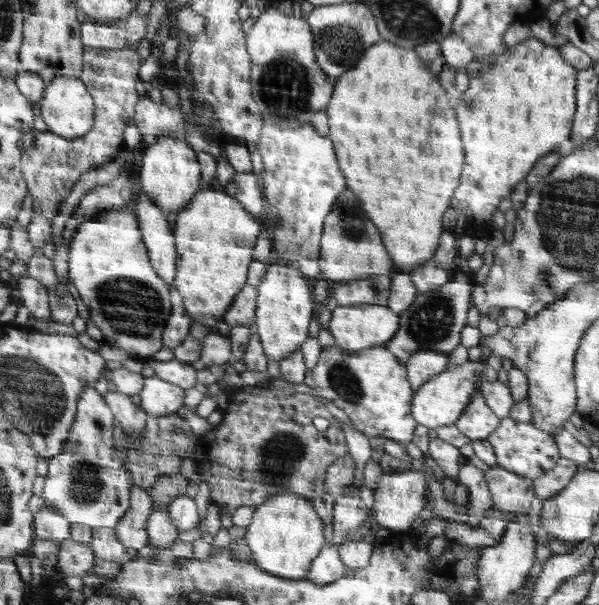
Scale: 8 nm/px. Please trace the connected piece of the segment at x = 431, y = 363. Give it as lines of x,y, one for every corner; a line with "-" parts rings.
431,349
420,350
405,363
408,365
409,381
413,389
423,387
433,376
440,375
449,366
448,354

